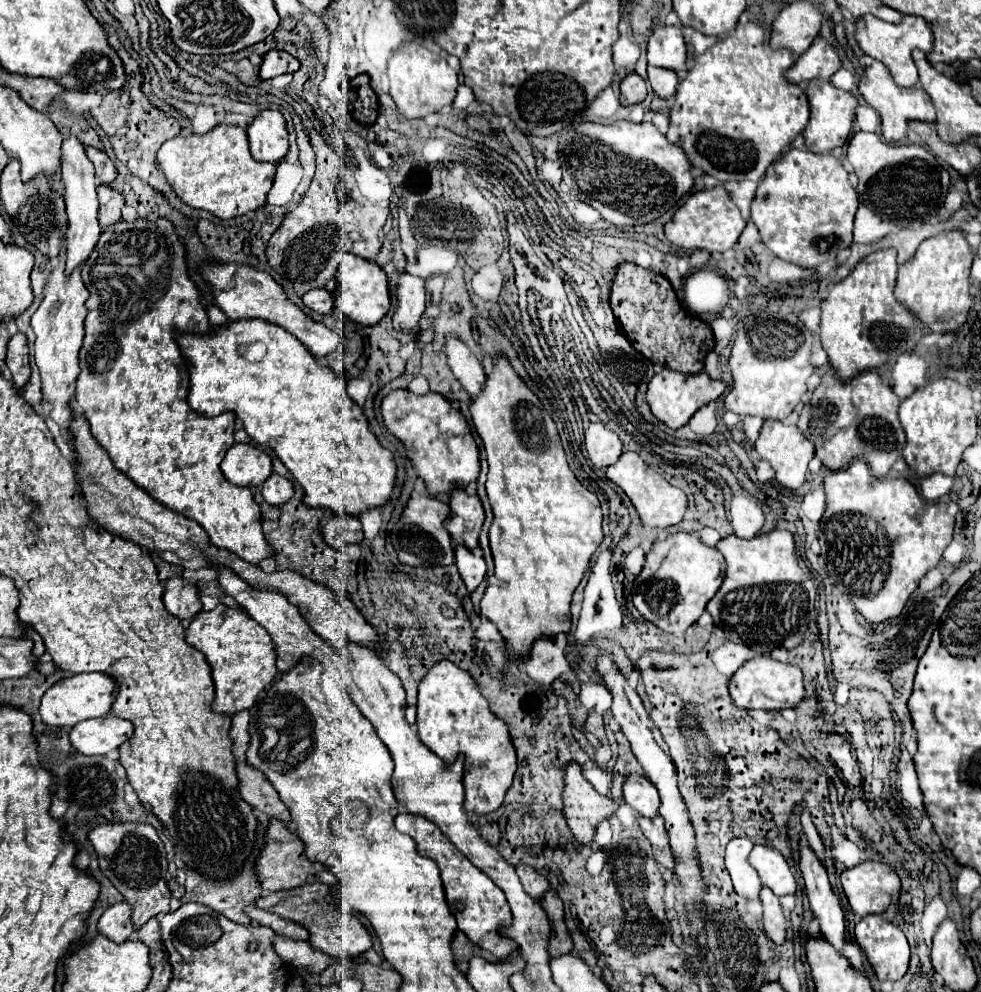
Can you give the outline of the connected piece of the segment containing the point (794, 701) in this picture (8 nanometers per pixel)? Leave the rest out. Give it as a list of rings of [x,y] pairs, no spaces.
[[[754,657],[746,661],[730,679],[730,695],[740,709],[764,709],[764,711],[782,711],[794,709],[804,699],[804,677],[802,671],[794,665],[784,665],[772,657]]]

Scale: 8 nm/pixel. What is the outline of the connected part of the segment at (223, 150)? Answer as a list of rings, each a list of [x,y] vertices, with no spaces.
[[[218,125],[208,135],[178,135],[160,147],[158,165],[184,203],[206,209],[220,219],[260,209],[266,203],[276,173],[272,163],[252,159],[246,131],[238,125]]]

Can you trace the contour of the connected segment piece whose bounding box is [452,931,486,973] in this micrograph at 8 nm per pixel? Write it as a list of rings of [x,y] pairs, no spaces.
[[[456,931],[454,933],[454,937],[452,937],[452,953],[454,953],[454,963],[456,963],[456,967],[462,971],[462,973],[466,973],[468,971],[468,959],[472,957],[472,955],[482,955],[482,957],[486,957],[486,953],[478,947],[478,945],[474,945],[472,941],[468,941],[468,937],[462,933],[462,931]]]

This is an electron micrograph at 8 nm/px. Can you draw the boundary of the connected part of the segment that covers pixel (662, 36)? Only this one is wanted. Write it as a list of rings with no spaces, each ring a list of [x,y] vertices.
[[[660,27],[648,41],[648,63],[666,69],[686,69],[686,41],[680,27]]]

